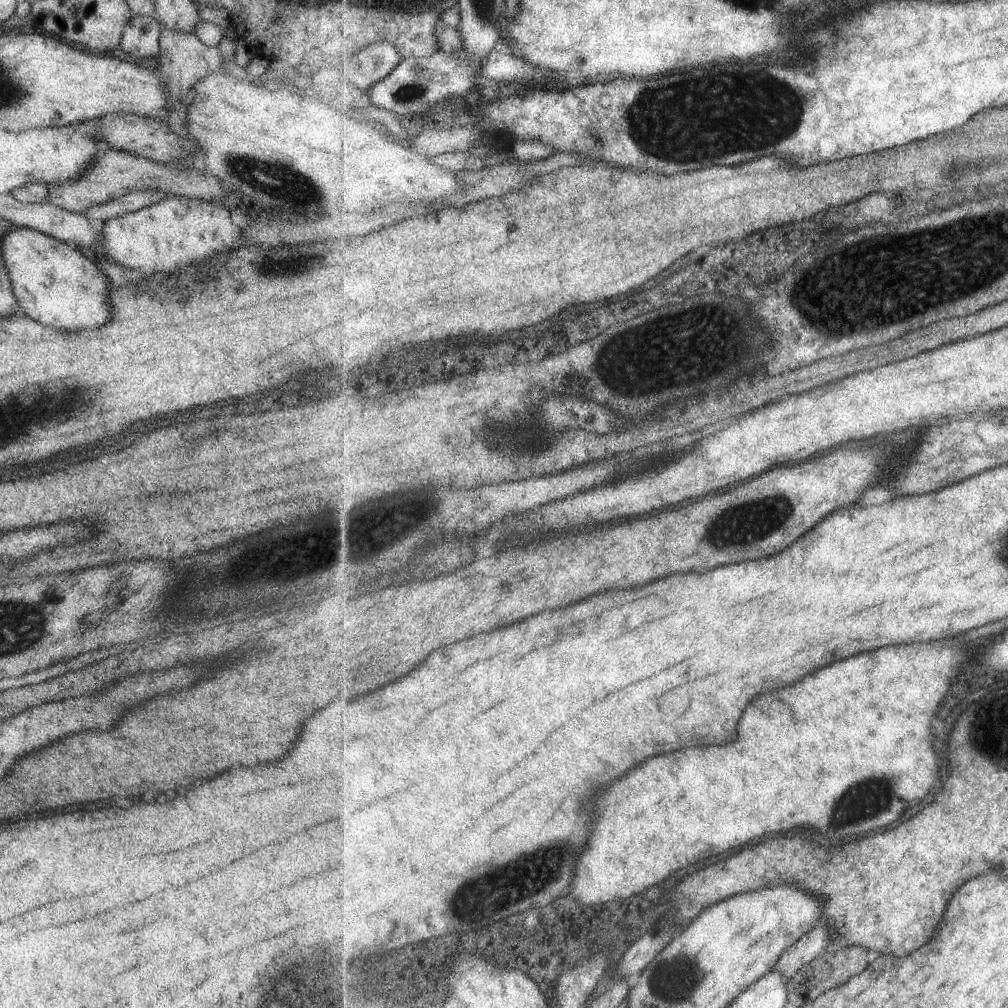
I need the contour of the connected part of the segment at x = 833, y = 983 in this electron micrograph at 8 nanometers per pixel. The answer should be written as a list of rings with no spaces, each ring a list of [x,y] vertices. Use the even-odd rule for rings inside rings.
[[[843,946],[838,951],[827,950],[812,961],[808,968],[803,968],[789,981],[789,986],[787,986],[788,1001],[797,1007],[802,1007],[817,1000],[828,990],[847,984],[851,978],[861,974],[869,966],[867,956],[869,956],[869,950],[861,948],[861,946]]]

